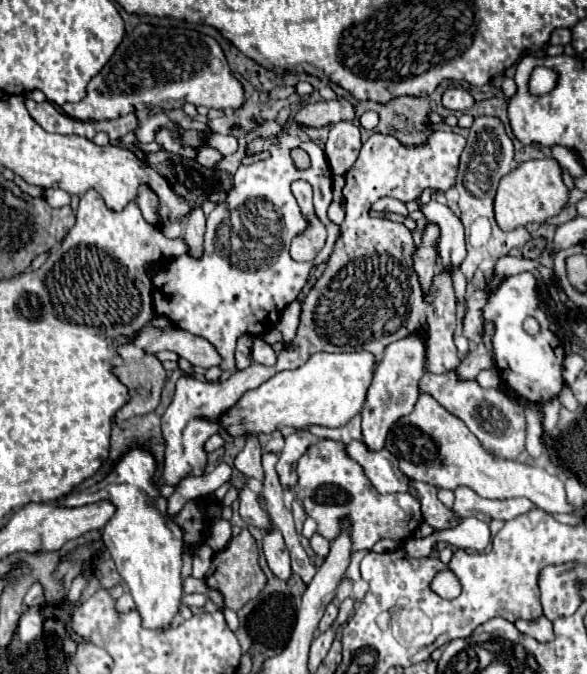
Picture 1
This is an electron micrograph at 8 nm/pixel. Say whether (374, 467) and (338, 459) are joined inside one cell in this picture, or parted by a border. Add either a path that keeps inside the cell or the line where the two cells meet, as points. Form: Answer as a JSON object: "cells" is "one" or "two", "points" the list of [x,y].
{"cells":"two","points":[[347,444],[349,457],[352,457],[363,467],[365,475],[373,484],[373,487],[375,487],[376,492],[382,494],[409,493]]}

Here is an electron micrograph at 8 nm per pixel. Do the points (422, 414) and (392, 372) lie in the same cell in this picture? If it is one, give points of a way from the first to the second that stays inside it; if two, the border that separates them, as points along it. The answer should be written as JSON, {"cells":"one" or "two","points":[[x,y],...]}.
{"cells":"two","points":[[384,448],[391,427],[401,417],[413,411],[420,394]]}

